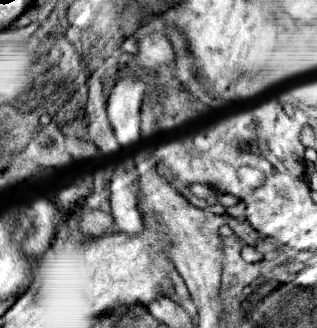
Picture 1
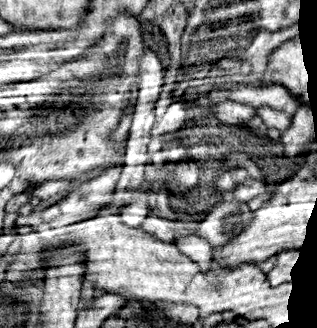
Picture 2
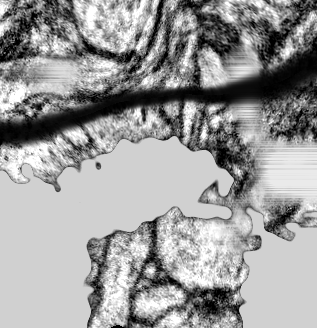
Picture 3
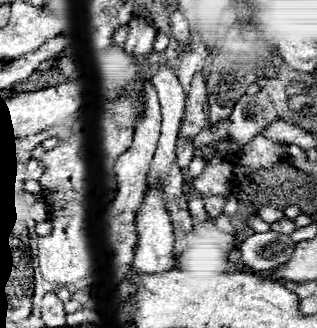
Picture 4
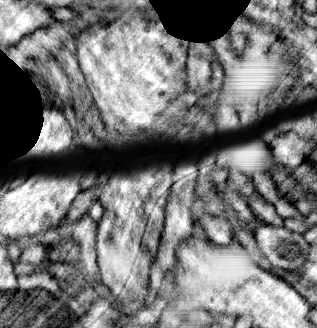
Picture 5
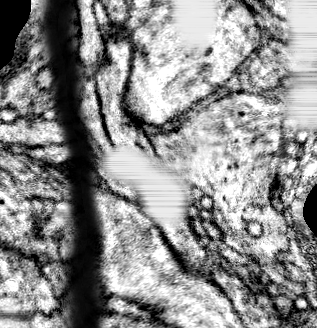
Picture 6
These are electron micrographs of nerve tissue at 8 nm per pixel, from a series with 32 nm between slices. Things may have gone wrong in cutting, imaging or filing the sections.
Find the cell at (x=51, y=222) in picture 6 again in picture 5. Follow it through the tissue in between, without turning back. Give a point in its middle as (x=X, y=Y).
(x=316, y=235)

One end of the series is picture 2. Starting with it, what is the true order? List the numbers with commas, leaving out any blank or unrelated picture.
2, 3, 1, 4, 5, 6

